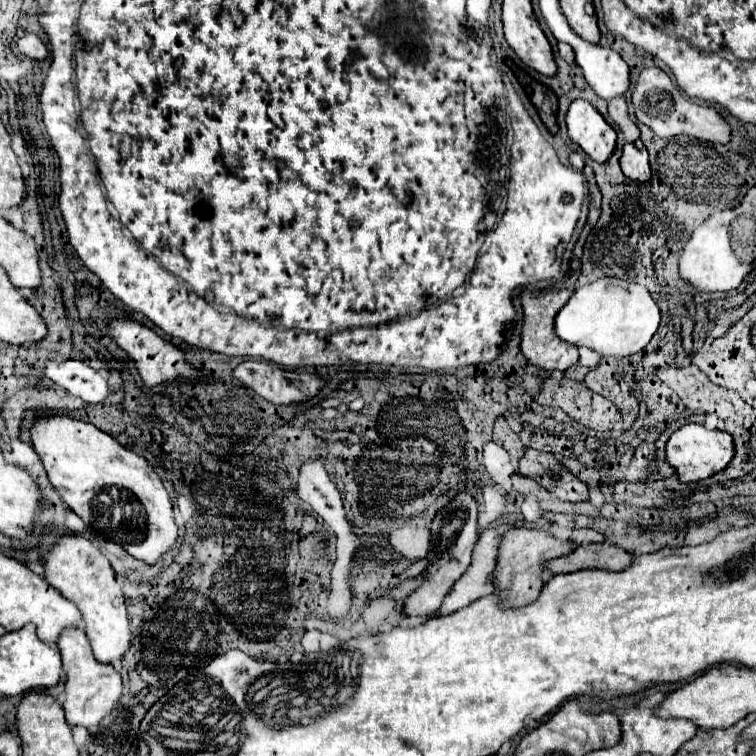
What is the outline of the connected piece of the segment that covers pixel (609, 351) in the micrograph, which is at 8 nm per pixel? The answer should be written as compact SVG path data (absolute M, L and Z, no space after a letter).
M604 277L578 287L556 315L556 335L570 345L584 345L604 357L628 357L640 353L658 331L660 309L648 289L624 279Z

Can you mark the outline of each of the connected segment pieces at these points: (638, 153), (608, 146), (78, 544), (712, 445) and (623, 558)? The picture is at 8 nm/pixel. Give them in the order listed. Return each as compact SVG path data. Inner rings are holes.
M634 141L634 143L626 143L622 157L620 157L620 167L624 171L624 175L632 181L650 181L652 171L650 171L650 163L648 163L648 151L644 149L642 141Z
M576 99L566 115L568 137L596 163L606 163L616 149L616 131L584 99Z
M82 535L60 537L48 553L42 557L44 577L66 599L74 601L84 619L84 631L100 663L114 663L130 647L130 619L124 605L124 595L114 579L114 571L108 559Z
M688 423L682 429L674 431L666 445L666 461L676 469L676 475L682 483L702 481L706 477L712 477L714 473L720 473L728 467L728 463L734 457L734 439L726 431L708 431L704 425Z
M590 543L580 545L572 553L558 557L554 561L546 561L546 569L552 575L558 573L574 573L582 569L606 569L606 571L622 571L632 563L632 555L622 551L616 545L608 543Z

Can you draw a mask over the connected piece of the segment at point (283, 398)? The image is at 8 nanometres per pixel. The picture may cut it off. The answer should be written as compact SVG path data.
M244 361L232 371L232 379L236 379L240 385L254 389L262 399L274 403L274 405L288 405L288 403L306 403L312 397L320 393L320 389L326 385L326 379L320 375L308 375L308 373L290 373L280 369L274 363L266 361Z

